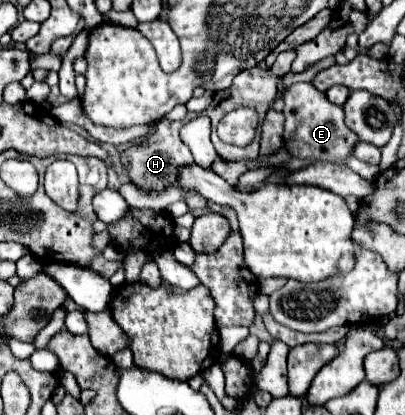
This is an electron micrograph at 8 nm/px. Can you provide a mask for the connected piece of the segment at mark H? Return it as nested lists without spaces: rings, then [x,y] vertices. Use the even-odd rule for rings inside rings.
[[[158,121],[156,123],[156,129],[154,129],[154,135],[140,143],[140,145],[132,145],[128,151],[122,153],[122,159],[120,163],[128,169],[128,175],[134,179],[134,183],[138,187],[144,187],[144,189],[164,189],[164,187],[170,187],[170,185],[176,185],[174,177],[178,177],[178,165],[192,165],[192,153],[190,149],[180,141],[180,127],[182,127],[183,121]]]

